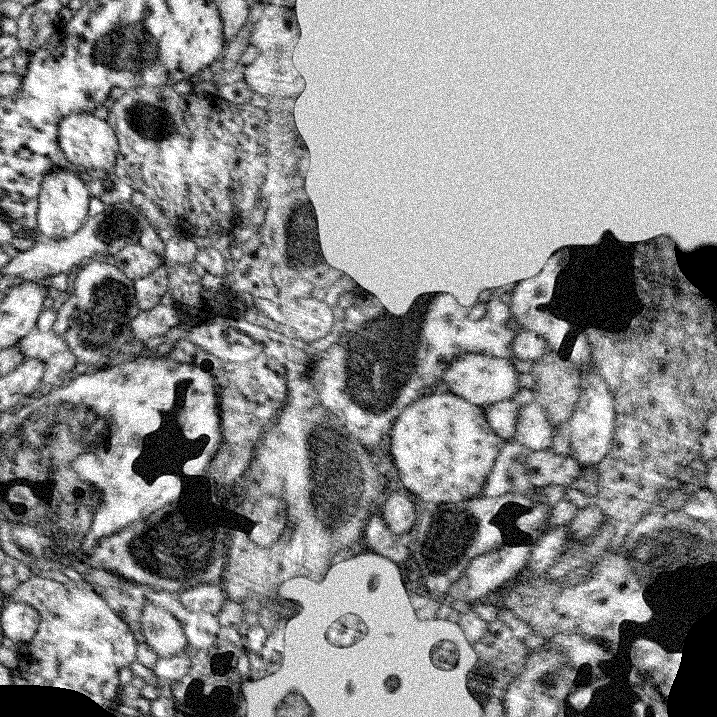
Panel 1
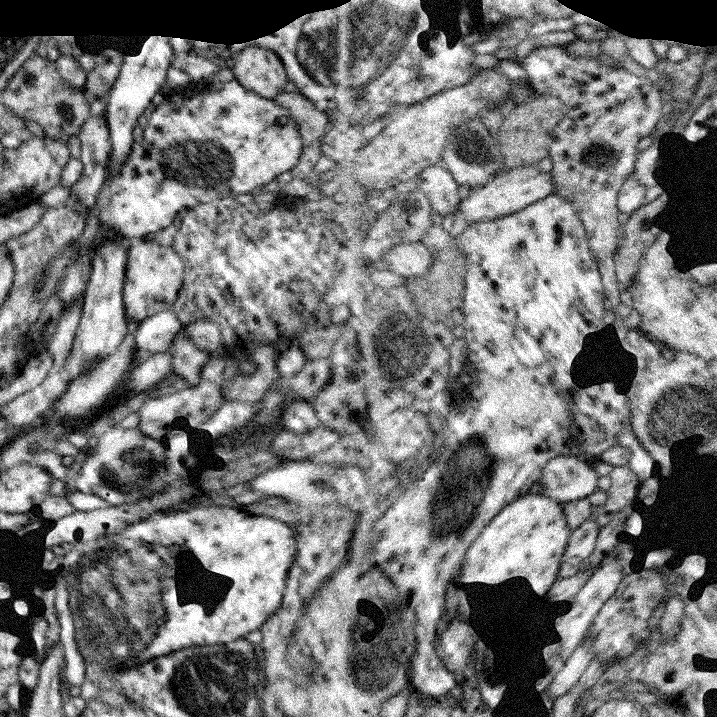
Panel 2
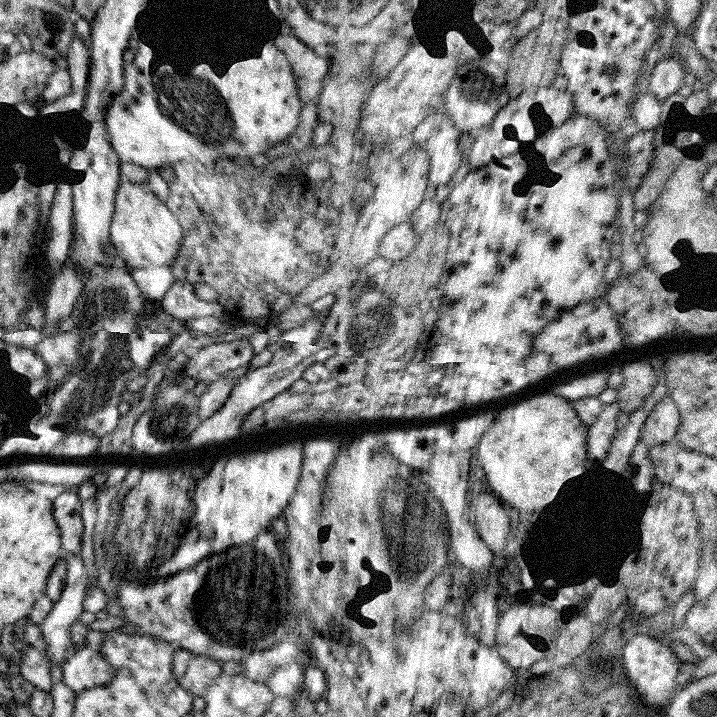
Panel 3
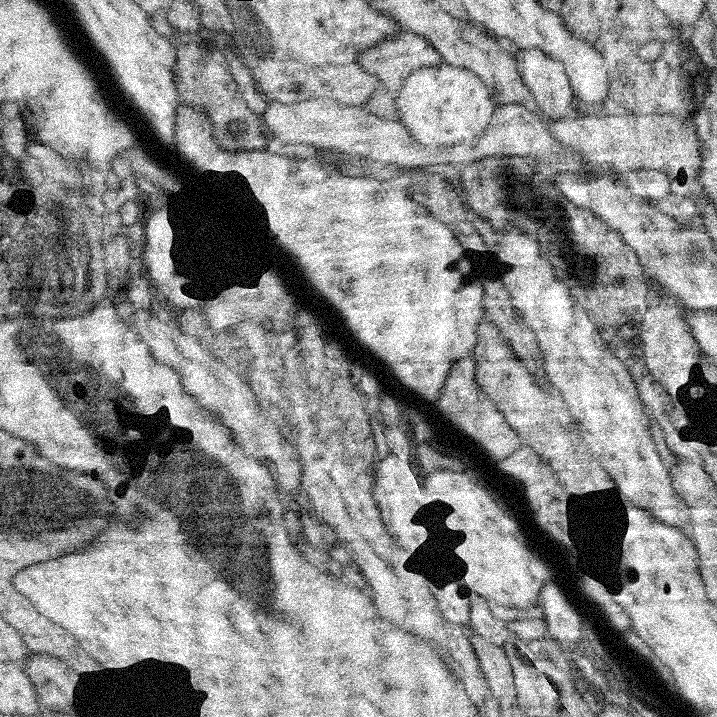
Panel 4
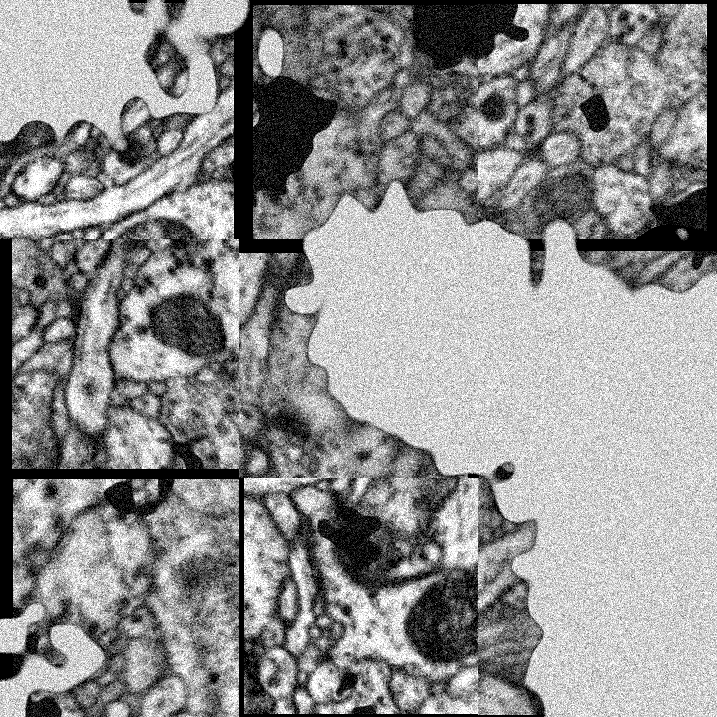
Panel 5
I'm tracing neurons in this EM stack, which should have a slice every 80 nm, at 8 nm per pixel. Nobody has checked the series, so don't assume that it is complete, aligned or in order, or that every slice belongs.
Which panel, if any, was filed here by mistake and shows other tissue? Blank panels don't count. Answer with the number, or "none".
4

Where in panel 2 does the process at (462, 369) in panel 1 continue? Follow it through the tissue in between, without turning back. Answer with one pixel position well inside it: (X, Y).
(569, 479)

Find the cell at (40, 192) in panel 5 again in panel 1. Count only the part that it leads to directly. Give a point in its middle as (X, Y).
(2, 321)

